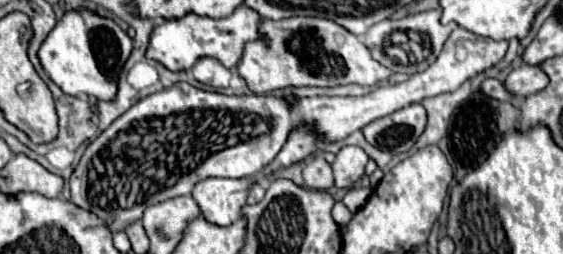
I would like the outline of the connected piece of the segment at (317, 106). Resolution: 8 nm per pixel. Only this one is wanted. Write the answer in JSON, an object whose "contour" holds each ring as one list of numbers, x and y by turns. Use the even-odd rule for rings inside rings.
{"contour":[[456,27,440,57,422,73,412,75,406,83,380,87,364,97,298,97,284,99,274,95,222,95,214,91,202,91,188,83,176,83,164,91,152,93,132,105,124,115,120,115,106,131,102,131,84,151,80,163,76,165,70,177,70,193,72,203,92,211,96,217,110,221,108,229,124,231,134,221,142,219,146,207,162,203,164,199,174,199,180,195,190,195,192,187,208,177,228,177,228,179,244,179,252,177,280,153,280,147,288,141,288,135,296,127,312,127,316,135,320,135,326,143,336,143,346,139,350,133,362,129,374,119,390,115,410,103,420,103,426,97,434,97,440,93,448,93,458,89,464,81,484,73,504,59,508,51,508,41,494,41,488,37,478,37,462,27]]}

